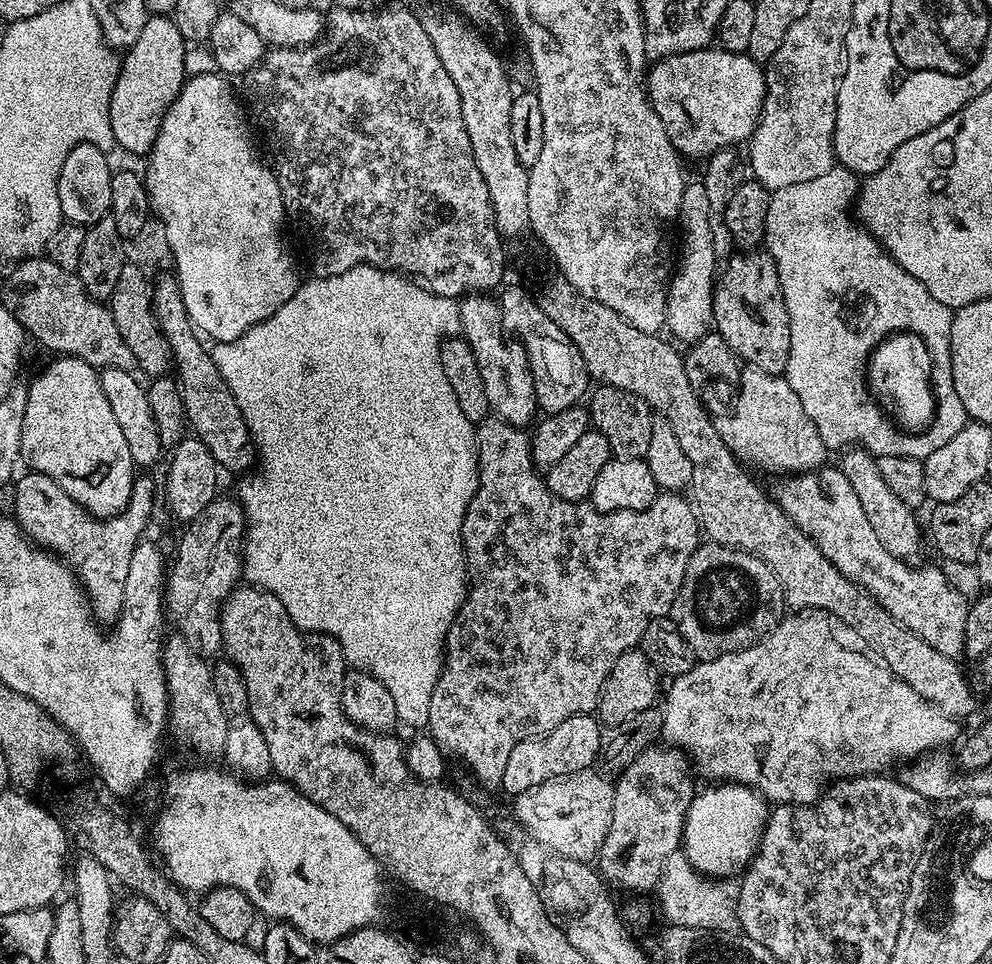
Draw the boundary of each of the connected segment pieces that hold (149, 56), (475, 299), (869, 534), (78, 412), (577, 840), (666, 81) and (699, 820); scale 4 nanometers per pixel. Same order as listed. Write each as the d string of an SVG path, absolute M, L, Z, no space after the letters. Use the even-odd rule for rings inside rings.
M149 15L142 34L121 61L120 74L111 94L110 124L120 150L142 156L151 153L160 133L163 115L187 79L186 48L187 41L182 38L175 19L169 15Z
M465 295L459 306L462 336L474 354L474 362L478 362L478 374L482 374L482 386L486 386L489 413L510 426L527 429L537 419L538 405L524 345L506 335L506 329L500 323L500 305L491 295Z
M821 467L819 470L800 474L792 474L780 484L778 503L780 509L790 517L802 532L810 533L813 542L822 550L835 568L837 568L851 584L857 584L861 590L868 592L891 614L900 624L905 624L910 631L918 634L938 654L946 654L953 658L964 656L964 631L966 618L970 607L969 597L964 597L954 585L948 581L948 576L940 568L911 568L913 565L906 560L900 560L874 534L870 522L866 522L866 514L862 514L862 506L858 502L858 494L854 494L854 486L845 478L839 467Z
M60 356L33 384L27 385L28 389L28 405L26 406L26 414L22 419L22 438L20 455L23 463L28 463L27 467L33 472L41 472L50 478L54 478L54 482L58 482L58 486L62 486L62 490L66 490L66 494L70 494L70 498L74 498L74 502L81 504L90 515L99 516L119 516L124 508L130 502L132 497L132 487L135 486L138 479L138 469L130 458L130 446L126 446L126 438L122 434L122 430L118 427L118 421L114 418L114 410L110 410L110 402L106 402L106 394L102 394L102 386L100 385L100 372L80 360L77 356Z
M583 768L581 772L542 782L515 796L511 803L517 822L528 831L525 833L531 839L558 855L588 862L599 857L606 830L610 830L614 784L607 775Z
M709 46L697 52L683 52L681 56L666 56L655 61L647 69L646 91L652 108L658 114L670 142L681 157L701 156L707 158L721 148L732 148L751 141L764 111L765 69L751 56L743 52L726 52L723 48Z
M713 783L705 792L693 795L692 805L684 815L682 851L705 878L731 877L731 872L739 873L756 855L769 815L769 805L754 789L744 784Z

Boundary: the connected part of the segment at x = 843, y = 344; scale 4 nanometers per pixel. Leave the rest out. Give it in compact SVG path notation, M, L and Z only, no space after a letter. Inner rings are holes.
M834 164L821 177L812 178L807 182L798 182L797 185L780 187L772 192L770 210L766 210L763 247L768 255L774 258L774 262L778 266L778 282L782 286L782 298L786 302L786 314L790 318L790 362L786 379L794 390L794 394L798 394L798 402L802 402L802 410L806 410L810 422L814 422L814 426L818 426L818 434L822 434L822 442L830 450L836 450L836 448L844 450L849 446L855 446L865 448L874 458L878 456L902 458L905 456L924 461L930 454L934 454L934 450L946 446L946 442L950 442L950 438L954 438L954 434L958 434L958 430L962 430L970 422L966 414L966 406L962 406L962 402L958 398L958 390L954 390L952 355L950 354L950 326L952 325L953 309L938 302L938 298L934 298L934 294L930 294L930 290L926 290L926 286L922 286L922 282L918 282L918 278L906 274L906 270L902 270L902 266L898 266L898 262L894 262L892 255L877 242L876 237L863 224L854 219L852 211L855 198L859 193L859 185L860 180L857 173L850 171L844 165ZM894 330L917 332L926 342L932 359L932 386L936 393L936 421L926 436L896 436L896 432L892 432L892 428L888 427L888 424L884 424L884 420L880 420L880 412L876 412L876 408L872 408L872 404L868 404L868 396L864 396L864 388L860 388L860 360L864 360L864 352L868 352L869 346L872 346L872 340L879 342L882 334L890 334Z

